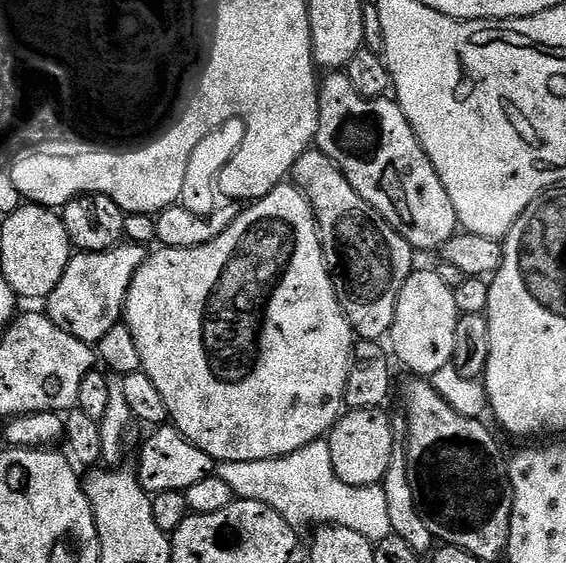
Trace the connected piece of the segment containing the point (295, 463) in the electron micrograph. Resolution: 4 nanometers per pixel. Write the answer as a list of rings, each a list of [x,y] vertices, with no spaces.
[[[326,438],[313,441],[293,453],[282,455],[276,459],[219,463],[217,474],[221,477],[221,481],[225,481],[233,489],[238,498],[261,501],[265,505],[277,509],[277,513],[281,513],[281,517],[285,517],[285,521],[289,521],[289,525],[293,528],[302,529],[302,527],[309,526],[310,523],[344,527],[353,529],[353,533],[361,533],[361,537],[371,540],[376,545],[393,534],[389,521],[389,501],[385,501],[385,497],[382,493],[377,493],[375,487],[345,485],[345,481],[341,481],[341,477],[337,477],[337,473],[333,469],[331,445]]]

